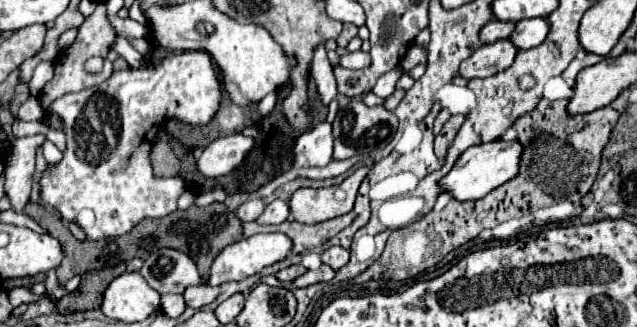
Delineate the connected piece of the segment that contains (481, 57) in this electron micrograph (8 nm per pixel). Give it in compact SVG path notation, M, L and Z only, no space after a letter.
M503 39L493 45L479 47L469 59L461 63L459 73L465 79L485 79L503 69L509 69L515 57L517 57L517 47L509 39Z

